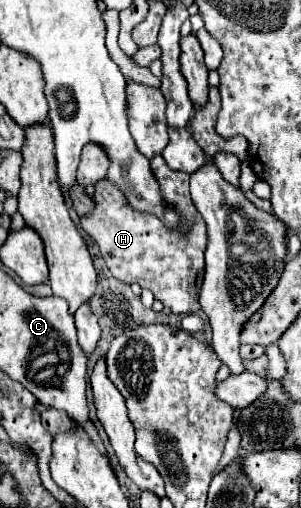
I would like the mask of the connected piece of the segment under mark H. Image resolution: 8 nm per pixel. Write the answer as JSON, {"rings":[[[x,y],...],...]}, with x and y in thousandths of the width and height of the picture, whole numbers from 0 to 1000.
{"rings":[[[336,354],[316,378],[316,413],[296,429],[269,429],[282,457],[322,476],[355,528],[402,555],[455,555],[515,579],[542,602],[568,606],[575,618],[654,618],[661,614],[661,563],[674,555],[681,512],[674,496],[688,484],[681,437],[648,441],[635,469],[595,469],[595,461],[555,461],[522,429],[502,421],[462,421],[422,406],[409,378]]]}

